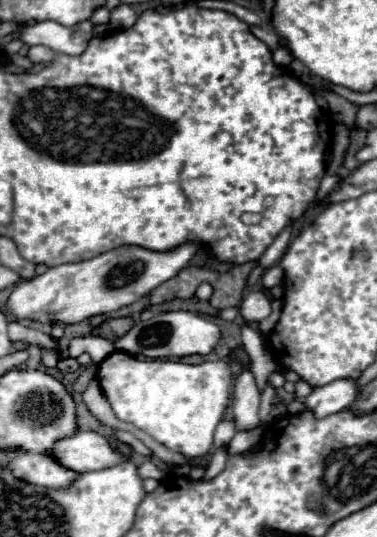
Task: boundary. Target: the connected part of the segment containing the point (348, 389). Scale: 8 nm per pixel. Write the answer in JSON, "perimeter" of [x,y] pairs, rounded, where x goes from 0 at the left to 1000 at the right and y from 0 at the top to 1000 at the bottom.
{"perimeter":[[[889,708],[857,723],[836,723],[804,745],[804,752],[836,771],[836,778],[862,778],[873,771],[926,760],[947,734],[952,723],[942,723],[942,708]]]}

